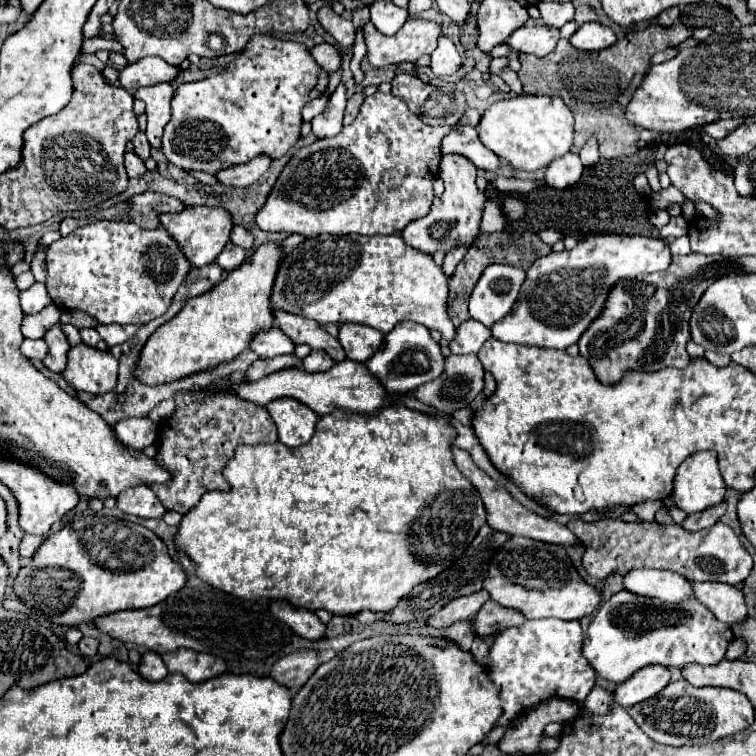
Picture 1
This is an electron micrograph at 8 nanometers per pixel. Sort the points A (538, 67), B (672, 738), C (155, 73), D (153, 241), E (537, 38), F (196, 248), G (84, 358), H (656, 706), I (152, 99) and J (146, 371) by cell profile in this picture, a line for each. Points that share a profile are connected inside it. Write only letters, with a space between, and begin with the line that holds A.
A
B H
C
D
E
F
G
I
J

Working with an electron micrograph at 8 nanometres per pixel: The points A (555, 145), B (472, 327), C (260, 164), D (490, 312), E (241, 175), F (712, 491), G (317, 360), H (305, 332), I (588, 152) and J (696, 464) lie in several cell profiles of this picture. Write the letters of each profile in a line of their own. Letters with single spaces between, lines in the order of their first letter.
A
B
C E
D
F J
G
H
I

